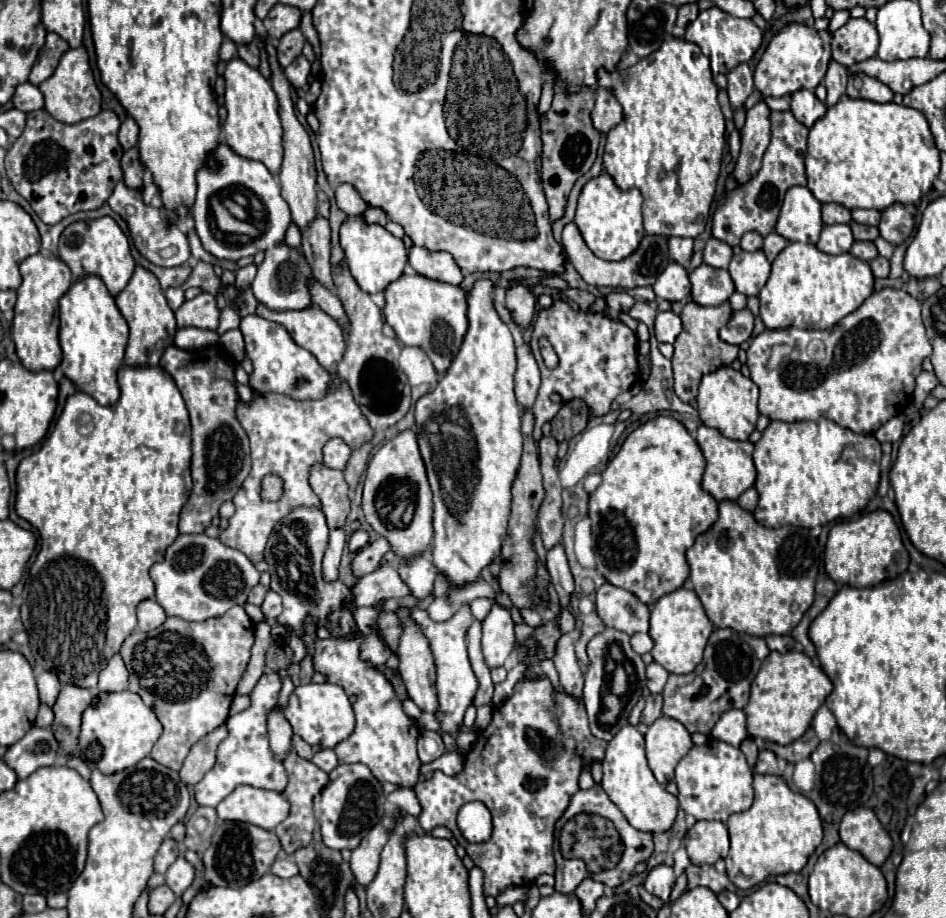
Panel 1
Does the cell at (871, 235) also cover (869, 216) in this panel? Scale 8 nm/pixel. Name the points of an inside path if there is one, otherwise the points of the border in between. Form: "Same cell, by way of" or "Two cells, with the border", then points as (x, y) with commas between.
Two cells, with the border (852, 220), (863, 225), (878, 226)

